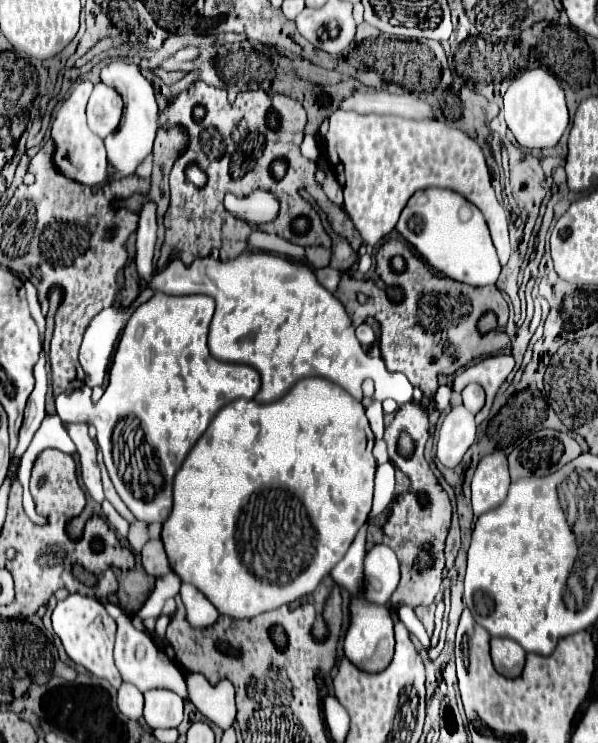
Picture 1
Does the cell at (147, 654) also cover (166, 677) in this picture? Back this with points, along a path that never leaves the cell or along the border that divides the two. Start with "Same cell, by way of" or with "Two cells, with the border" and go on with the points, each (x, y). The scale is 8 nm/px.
Same cell, by way of (151, 669)

